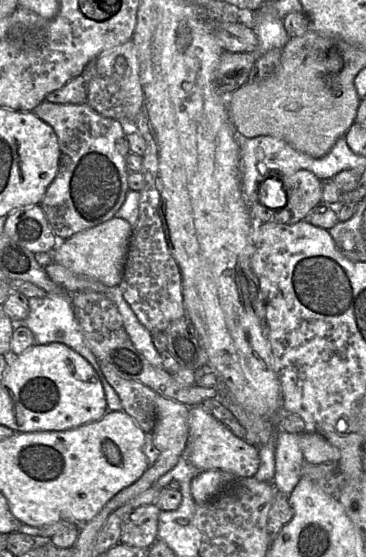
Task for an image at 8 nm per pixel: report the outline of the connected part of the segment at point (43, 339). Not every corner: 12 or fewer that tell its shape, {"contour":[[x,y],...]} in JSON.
{"contour":[[71,293],[29,298],[29,315],[17,325],[34,345],[63,343],[96,371],[108,410],[122,411],[118,394],[86,345]]}

